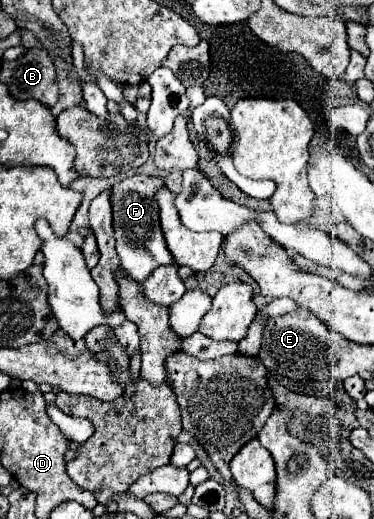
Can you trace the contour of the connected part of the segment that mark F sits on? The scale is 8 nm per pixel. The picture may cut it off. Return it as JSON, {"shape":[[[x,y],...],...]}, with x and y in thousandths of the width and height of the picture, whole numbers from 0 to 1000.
{"shape":[[[361,335],[350,343],[334,343],[329,351],[307,355],[297,393],[302,393],[302,439],[307,439],[307,462],[313,462],[313,486],[324,497],[324,516],[356,532],[356,539],[388,543],[393,532],[436,509],[463,509],[463,497],[452,493],[441,478],[441,459],[430,455],[425,439],[425,397],[414,385],[420,366],[441,358],[441,347],[430,339],[393,339],[393,335]]]}

